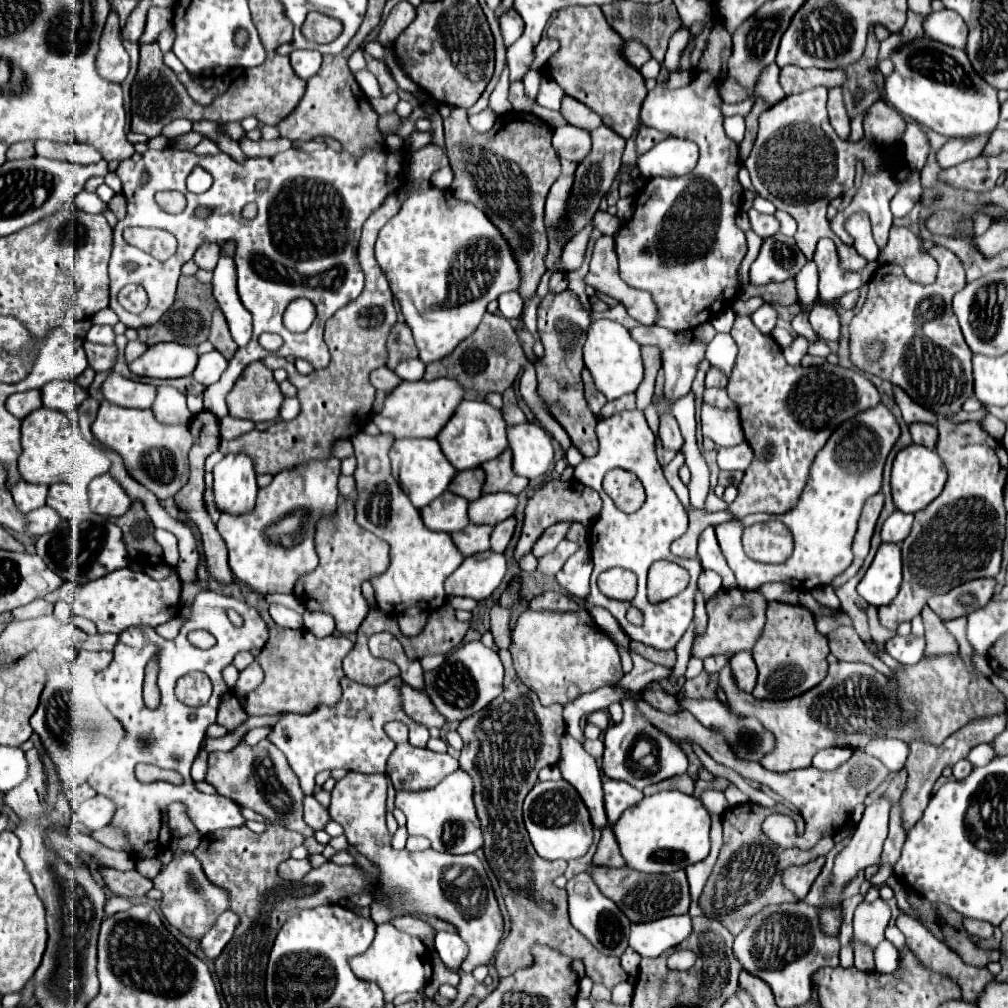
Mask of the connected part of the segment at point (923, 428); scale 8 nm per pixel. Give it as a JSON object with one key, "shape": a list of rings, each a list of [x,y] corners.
{"shape":[[[914,422],[910,424],[910,434],[912,434],[912,442],[934,448],[936,446],[936,438],[938,438],[938,430],[932,424],[922,424],[922,422]]]}

